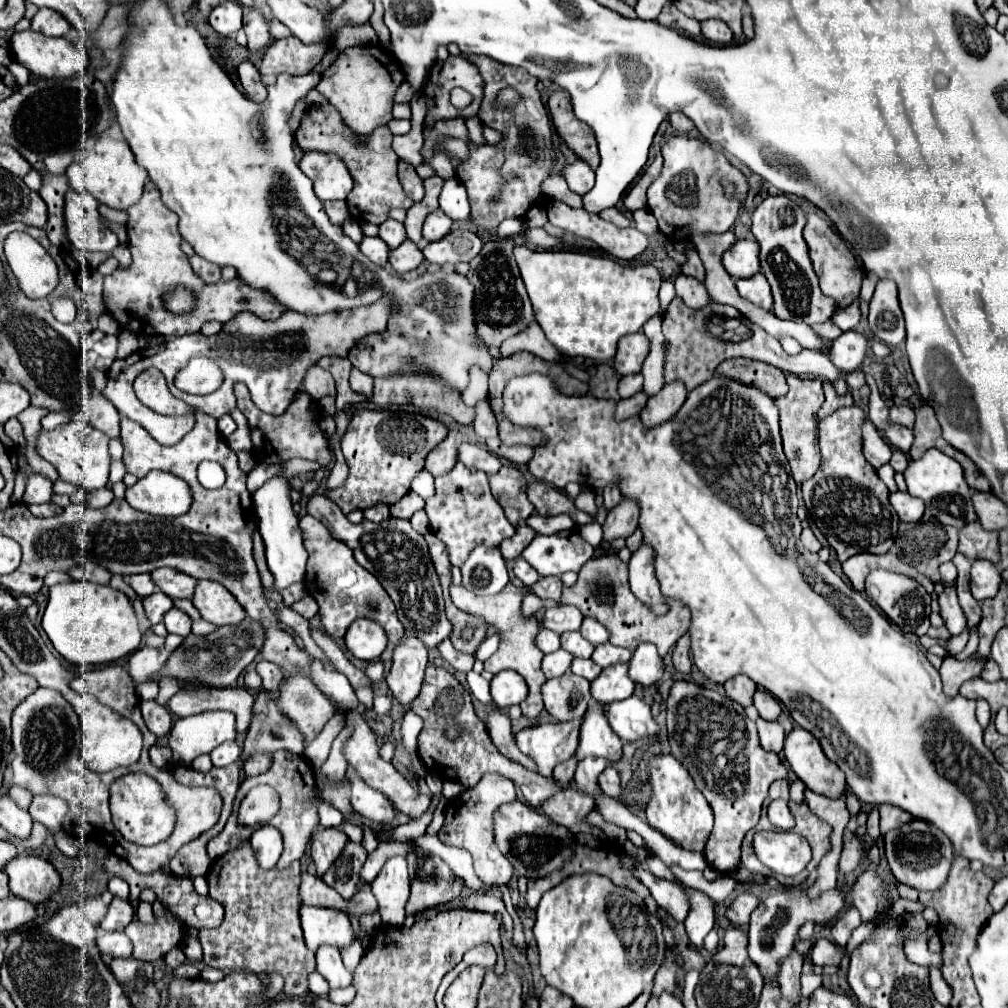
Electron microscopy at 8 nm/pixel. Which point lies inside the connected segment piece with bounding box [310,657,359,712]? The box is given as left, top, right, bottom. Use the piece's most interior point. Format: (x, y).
(335, 686)

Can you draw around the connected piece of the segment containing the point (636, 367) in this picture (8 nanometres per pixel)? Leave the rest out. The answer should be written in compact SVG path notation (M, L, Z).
M644 333L624 335L618 343L618 353L614 355L614 369L618 375L632 375L640 373L642 363L646 359L648 339Z

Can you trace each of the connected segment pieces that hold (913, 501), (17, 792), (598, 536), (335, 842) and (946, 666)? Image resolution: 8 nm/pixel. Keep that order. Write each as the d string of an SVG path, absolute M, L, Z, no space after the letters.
M902 491L892 493L890 503L902 521L918 521L924 513L924 503L918 497L912 497L912 495L902 493Z
M12 785L10 791L8 791L8 795L10 795L22 809L26 810L29 808L33 798L30 791L22 789L22 787L18 787L18 785Z
M590 523L590 525L580 525L578 533L584 537L584 541L588 541L592 547L598 547L602 543L602 527L600 523Z
M320 827L312 833L312 859L314 859L316 871L320 877L328 871L328 867L340 855L346 841L348 841L348 837L334 827L330 827L330 829Z
M946 657L942 667L940 667L940 677L944 683L946 695L958 695L958 689L964 681L978 677L982 671L984 663L974 663L972 657L968 661L956 661L954 657Z

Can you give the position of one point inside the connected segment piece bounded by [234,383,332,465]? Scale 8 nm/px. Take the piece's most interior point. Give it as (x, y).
(296, 434)

